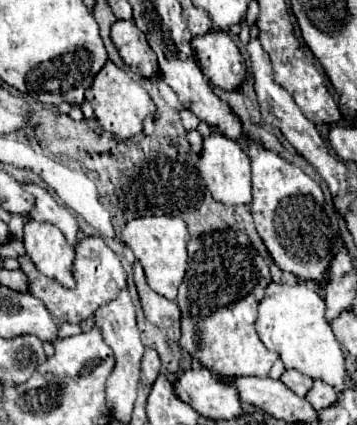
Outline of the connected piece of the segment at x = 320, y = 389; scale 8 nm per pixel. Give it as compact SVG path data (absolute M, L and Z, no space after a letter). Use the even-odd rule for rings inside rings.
M315 381L313 387L309 389L309 395L305 395L305 399L309 399L309 403L315 409L323 409L323 407L329 407L329 405L335 403L337 391L333 387L329 387L327 383L323 383L323 381Z

